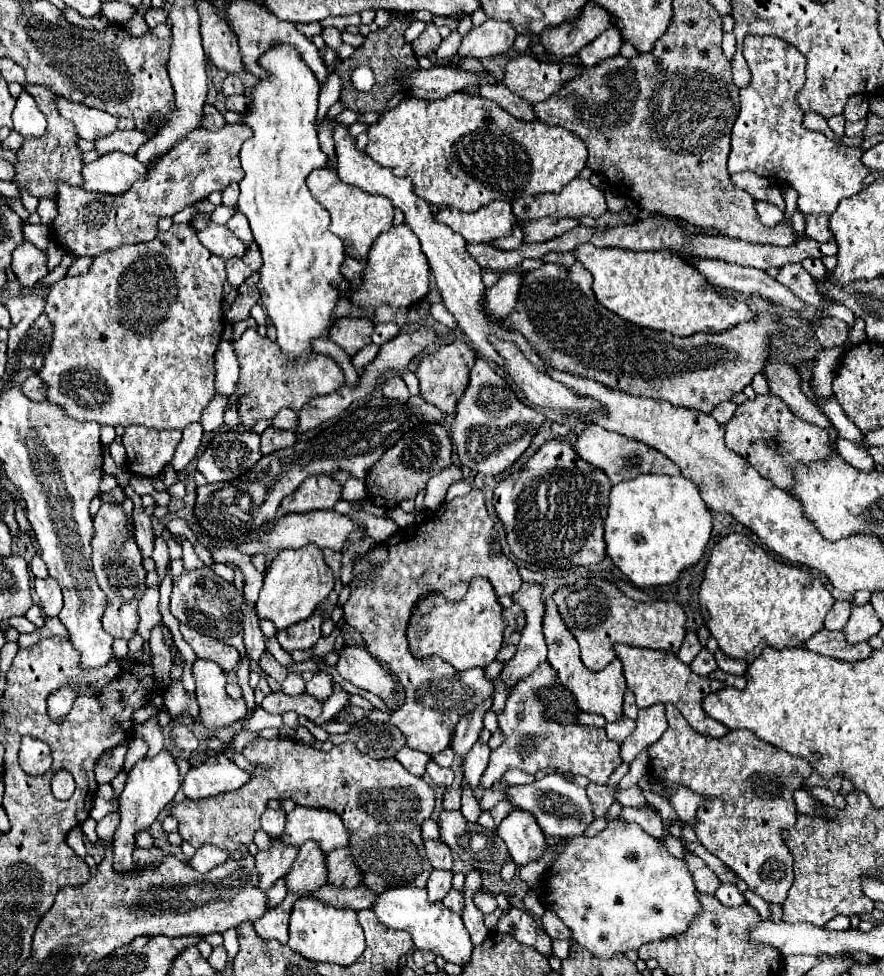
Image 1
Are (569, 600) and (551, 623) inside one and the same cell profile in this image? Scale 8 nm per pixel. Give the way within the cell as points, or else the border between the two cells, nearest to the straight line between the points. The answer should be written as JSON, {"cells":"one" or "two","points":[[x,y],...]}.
{"cells":"two","points":[[553,597],[562,621],[578,642],[582,663],[590,671],[601,671],[616,658]]}

